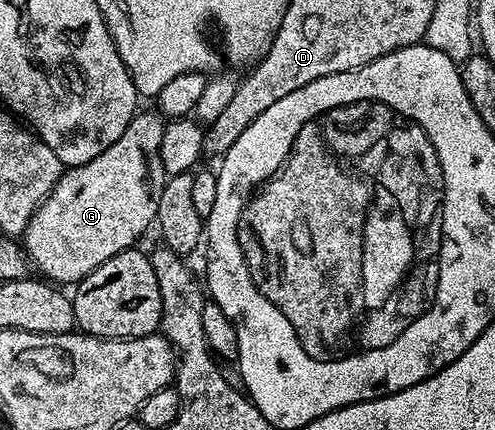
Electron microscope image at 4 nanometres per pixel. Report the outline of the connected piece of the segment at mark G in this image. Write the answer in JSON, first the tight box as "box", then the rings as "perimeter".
{"box":[21,112,169,284],"perimeter":[[[158,112],[136,113],[135,119],[129,124],[129,128],[125,128],[117,144],[109,144],[109,148],[105,148],[101,156],[93,156],[89,164],[64,169],[53,192],[49,192],[47,199],[36,208],[21,235],[21,245],[26,251],[30,265],[36,266],[44,279],[55,284],[78,284],[82,278],[89,276],[89,272],[105,264],[105,260],[117,256],[122,250],[132,249],[138,243],[135,241],[150,226],[152,229],[157,219],[157,208],[161,204],[163,185],[169,177],[159,155],[164,125],[165,119]]]}

